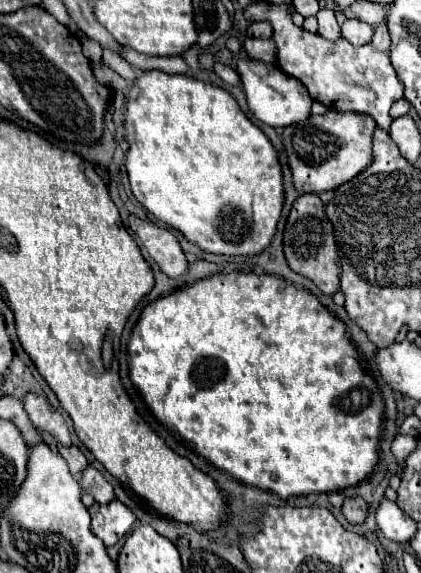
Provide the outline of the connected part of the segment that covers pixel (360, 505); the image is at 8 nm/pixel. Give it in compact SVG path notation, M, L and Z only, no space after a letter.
M348 497L342 503L342 513L352 525L362 523L366 519L366 513L368 513L368 503L362 497Z

